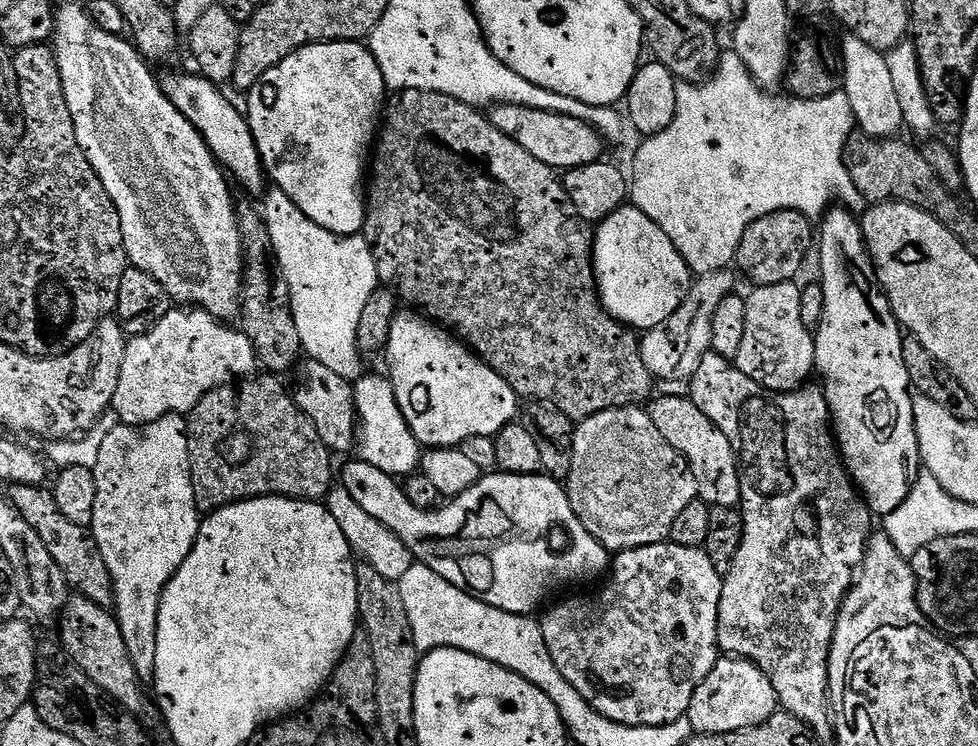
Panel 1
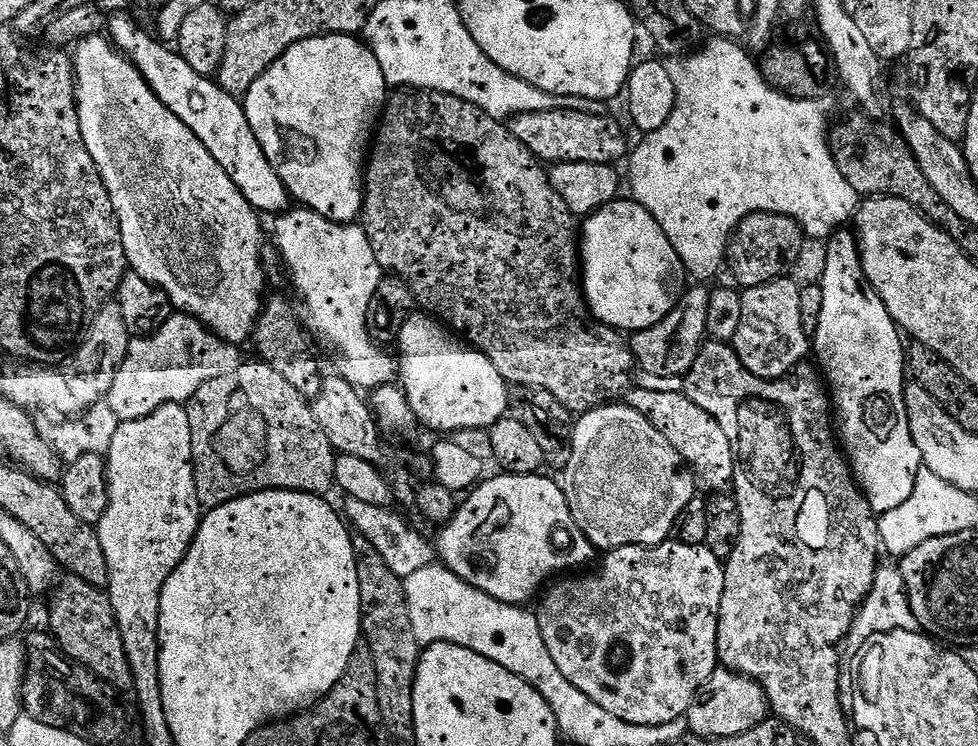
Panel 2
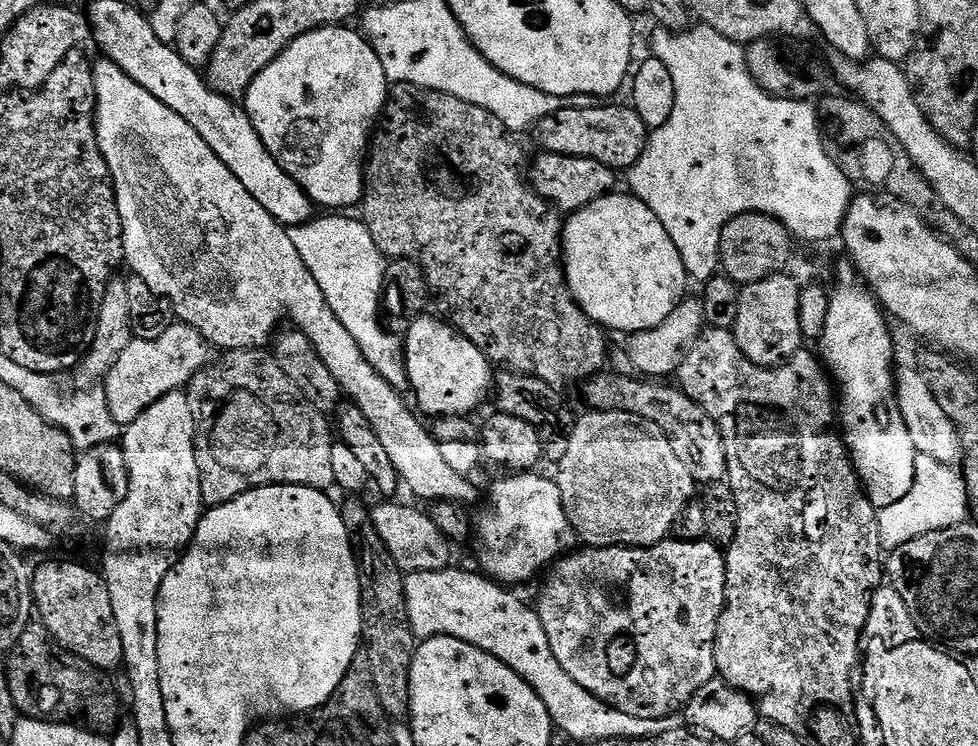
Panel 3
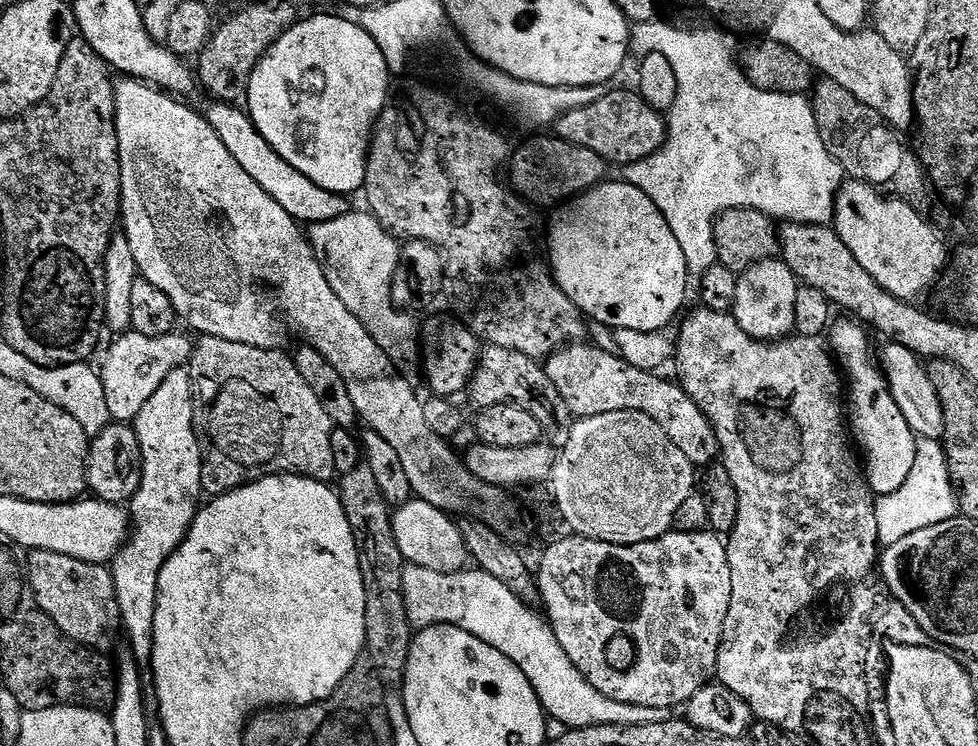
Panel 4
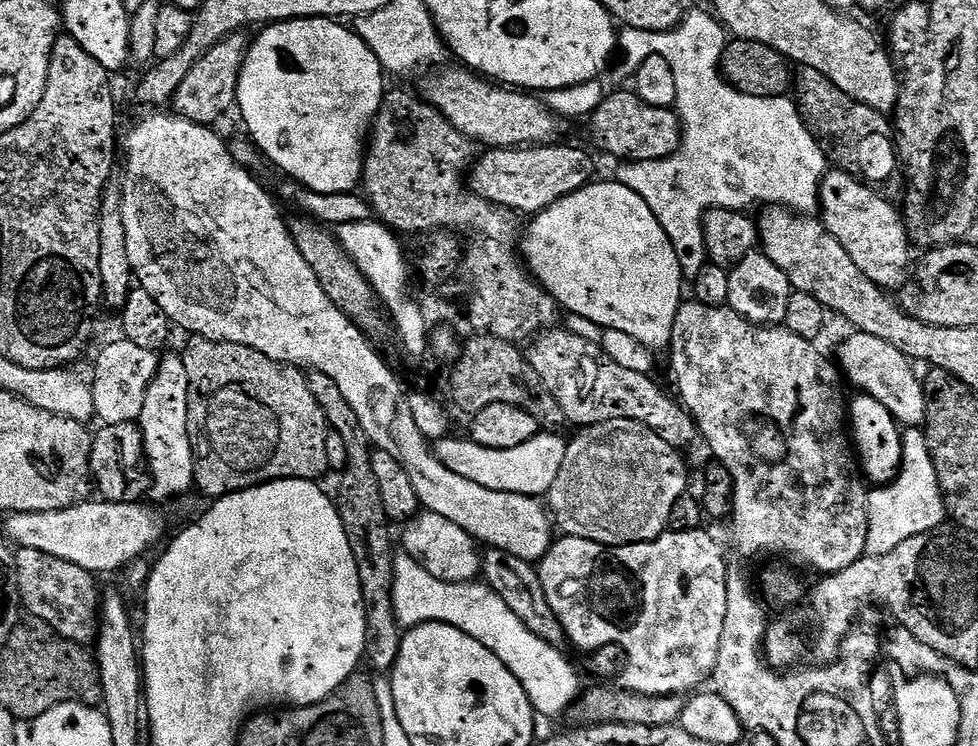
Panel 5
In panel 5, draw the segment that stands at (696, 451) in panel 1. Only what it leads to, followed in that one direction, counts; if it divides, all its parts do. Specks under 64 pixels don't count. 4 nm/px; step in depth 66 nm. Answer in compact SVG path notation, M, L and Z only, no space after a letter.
M560 327L541 331L531 341L533 344L526 348L526 355L538 378L542 378L546 390L554 394L565 421L568 419L572 424L595 426L608 420L637 420L677 450L684 450L692 439L697 439L696 421L688 409L679 399L672 397L671 400L652 381L651 375L618 366L618 362L610 358L597 341L595 344L576 332L567 332Z

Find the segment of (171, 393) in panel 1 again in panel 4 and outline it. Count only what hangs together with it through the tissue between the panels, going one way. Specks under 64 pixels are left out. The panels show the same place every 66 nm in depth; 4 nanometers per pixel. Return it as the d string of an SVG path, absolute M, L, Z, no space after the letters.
M134 331L119 335L104 356L104 365L98 368L108 415L116 422L135 421L136 415L146 406L150 394L162 386L171 373L183 369L191 361L193 341L184 336L143 336Z

